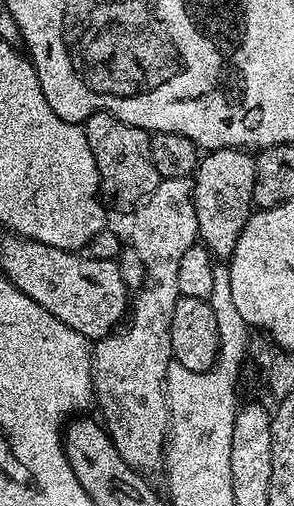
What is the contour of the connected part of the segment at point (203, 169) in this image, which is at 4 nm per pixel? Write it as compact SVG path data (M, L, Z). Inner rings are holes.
M214 148L206 151L197 161L193 181L193 205L197 219L200 243L214 258L232 257L239 242L239 234L247 226L254 211L255 156L243 148Z

